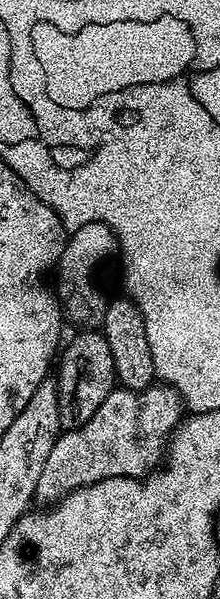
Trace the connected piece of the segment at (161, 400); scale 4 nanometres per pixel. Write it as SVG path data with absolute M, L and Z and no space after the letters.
M152 383L149 388L134 392L117 386L97 406L97 414L80 428L59 434L45 459L35 490L36 501L50 506L73 490L118 476L145 477L159 467L168 439L184 415L185 405L174 388Z

